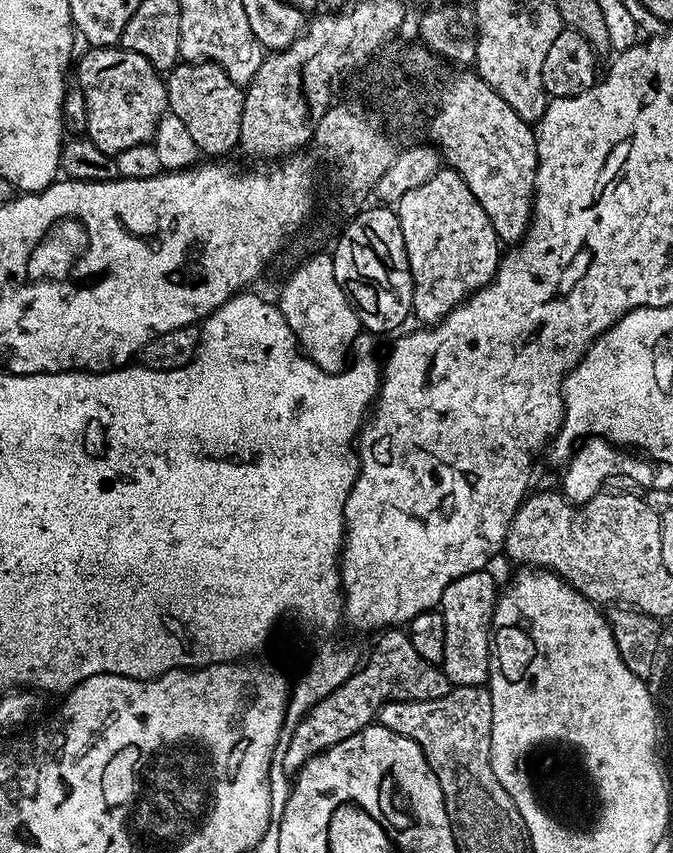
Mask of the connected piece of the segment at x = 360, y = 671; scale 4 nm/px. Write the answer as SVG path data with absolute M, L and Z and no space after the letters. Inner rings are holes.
M388 630L372 648L368 661L357 667L356 673L338 690L326 694L291 729L288 749L284 752L282 763L285 773L295 774L311 756L325 752L330 746L358 734L358 730L368 727L377 719L381 706L391 700L433 700L442 698L450 685L443 667L426 662L418 650L414 650L407 631Z

